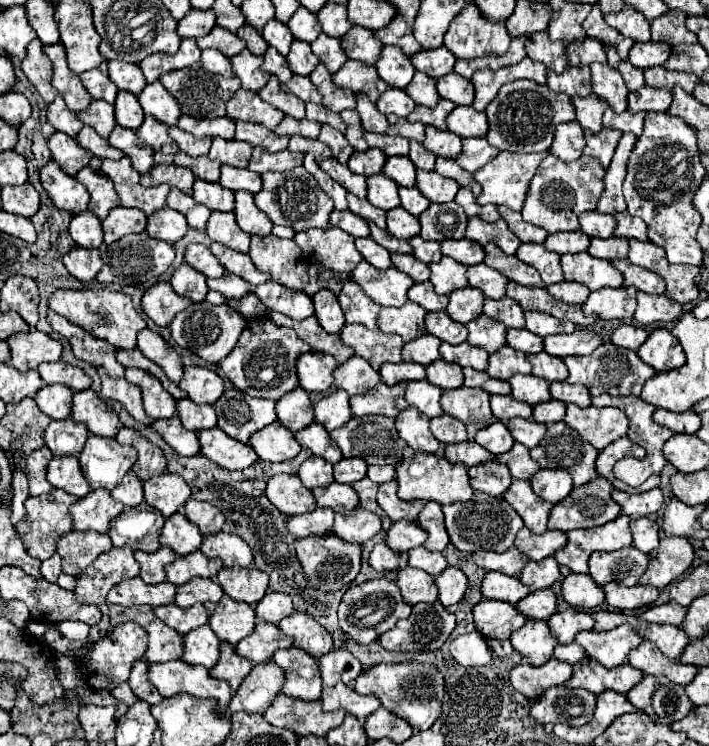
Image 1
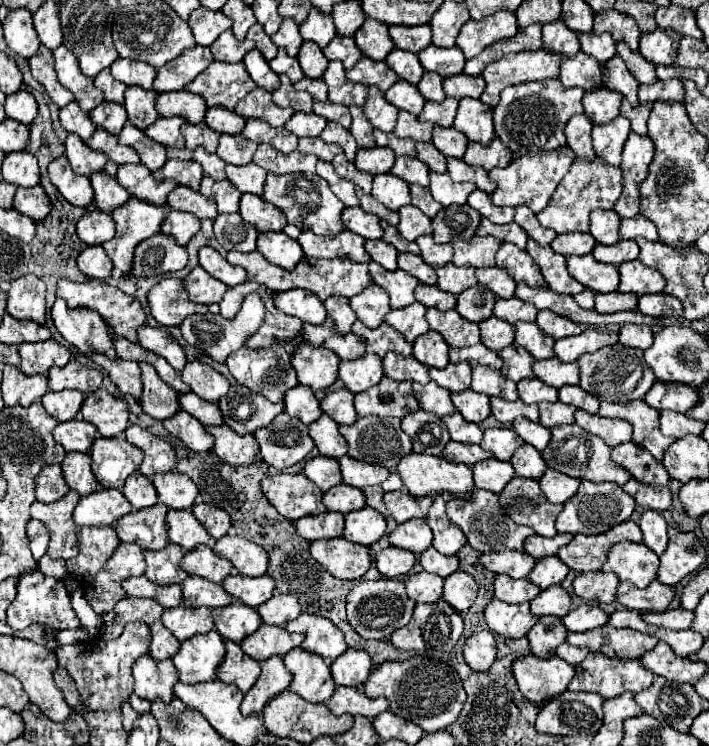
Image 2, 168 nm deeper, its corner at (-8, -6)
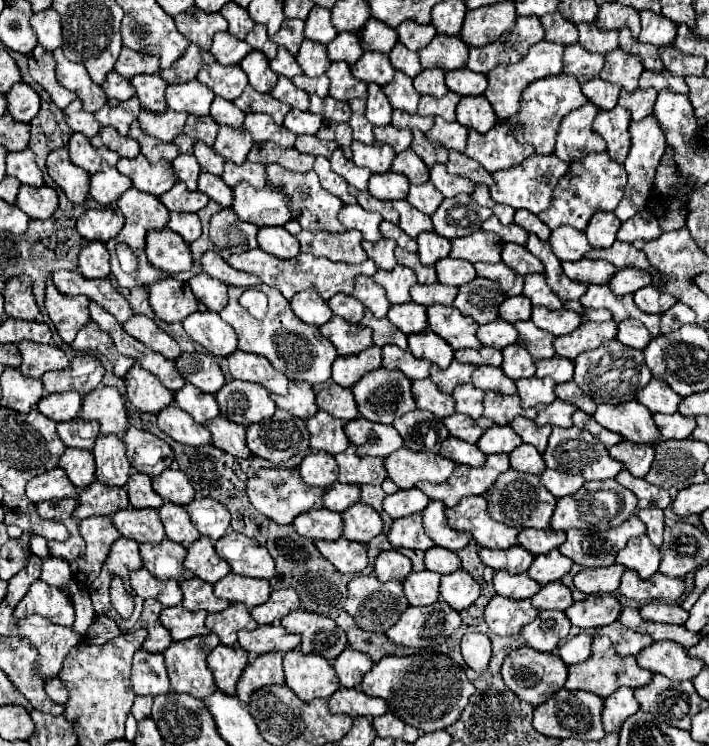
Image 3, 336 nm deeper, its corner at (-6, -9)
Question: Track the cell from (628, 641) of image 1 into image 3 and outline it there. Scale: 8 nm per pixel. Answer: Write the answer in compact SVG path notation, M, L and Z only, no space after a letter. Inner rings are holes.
M612 622L612 624L608 624L608 626L600 626L600 630L596 630L596 628L594 628L594 630L582 630L582 628L572 626L568 636L572 638L572 636L582 634L582 632L590 634L590 636L606 634L606 636L612 640L614 648L616 648L620 654L632 654L632 656L634 656L634 654L638 654L640 650L644 650L646 646L652 644L650 634L640 634L640 632L636 632L636 630L630 630L630 628L622 626L620 622Z

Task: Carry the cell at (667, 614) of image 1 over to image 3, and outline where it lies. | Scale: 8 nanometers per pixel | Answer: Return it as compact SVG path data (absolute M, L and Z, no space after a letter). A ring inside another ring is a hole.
M650 602L640 608L642 618L652 622L664 622L664 624L684 624L688 618L688 612L678 604L660 604Z

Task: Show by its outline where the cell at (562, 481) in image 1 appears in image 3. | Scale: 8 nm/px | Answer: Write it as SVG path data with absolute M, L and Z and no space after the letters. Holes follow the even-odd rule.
M548 468L548 470L544 470L544 474L540 476L540 482L542 482L556 498L564 498L564 496L570 496L570 494L576 494L576 492L582 488L584 478Z

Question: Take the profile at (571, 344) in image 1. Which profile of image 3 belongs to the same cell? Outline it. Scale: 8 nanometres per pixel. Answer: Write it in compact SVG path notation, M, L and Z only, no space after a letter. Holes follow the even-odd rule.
M586 320L572 334L556 336L554 350L558 356L574 360L580 352L602 346L606 340L612 340L612 338L616 338L616 322L614 320L610 320L610 322Z

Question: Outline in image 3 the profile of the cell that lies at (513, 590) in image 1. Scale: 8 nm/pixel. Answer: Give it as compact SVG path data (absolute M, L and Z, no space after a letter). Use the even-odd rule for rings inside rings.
M498 570L494 574L494 590L500 596L506 596L512 600L522 600L522 598L532 598L540 590L540 584L536 580L532 580L526 572L510 574L506 570Z

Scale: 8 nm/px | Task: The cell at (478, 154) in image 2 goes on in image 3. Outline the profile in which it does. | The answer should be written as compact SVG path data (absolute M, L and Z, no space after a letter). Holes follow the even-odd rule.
M500 122L486 134L470 128L466 154L482 164L488 172L496 172L522 164L534 154L534 148L518 142L512 134L512 126L508 122Z

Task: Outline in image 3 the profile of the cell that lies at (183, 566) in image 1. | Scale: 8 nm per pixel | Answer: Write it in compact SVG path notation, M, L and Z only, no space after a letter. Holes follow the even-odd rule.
M200 536L196 542L190 544L184 566L210 584L218 582L230 572L228 562L216 554L214 544L208 536Z

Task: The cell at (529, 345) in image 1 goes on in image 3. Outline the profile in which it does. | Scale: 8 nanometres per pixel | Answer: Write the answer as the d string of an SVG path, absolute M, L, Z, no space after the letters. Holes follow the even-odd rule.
M526 320L526 322L516 322L514 324L516 330L518 330L518 344L524 346L534 360L538 358L552 358L556 352L554 352L554 346L552 346L552 340L554 336L550 332L544 332L540 330L532 320Z

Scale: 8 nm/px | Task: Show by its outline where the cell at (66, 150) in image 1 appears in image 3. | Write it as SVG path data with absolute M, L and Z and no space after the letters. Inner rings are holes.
M72 134L70 142L68 142L68 150L70 150L70 160L76 166L84 168L88 174L96 174L100 170L102 162L116 166L118 158L120 158L116 152L112 152L108 148L94 148L84 134Z

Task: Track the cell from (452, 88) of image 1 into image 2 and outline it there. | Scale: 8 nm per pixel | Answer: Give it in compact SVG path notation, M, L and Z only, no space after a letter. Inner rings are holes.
M464 73L444 79L444 93L448 97L456 97L456 99L464 99L464 97L478 99L482 95L484 87L486 87L486 83L482 77L468 77Z

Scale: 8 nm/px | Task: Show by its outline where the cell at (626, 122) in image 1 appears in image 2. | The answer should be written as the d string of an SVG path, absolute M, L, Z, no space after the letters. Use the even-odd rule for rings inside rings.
M624 99L624 101L622 101L622 107L620 107L620 115L626 117L626 119L630 119L634 133L646 135L646 121L648 121L648 117L650 117L650 109L652 109L652 107L644 107L644 105L630 107L630 103Z

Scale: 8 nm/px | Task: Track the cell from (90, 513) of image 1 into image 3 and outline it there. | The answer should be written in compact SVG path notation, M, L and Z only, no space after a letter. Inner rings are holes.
M98 480L80 492L80 504L72 512L76 520L86 516L108 516L128 508L128 494L124 488L110 488Z

